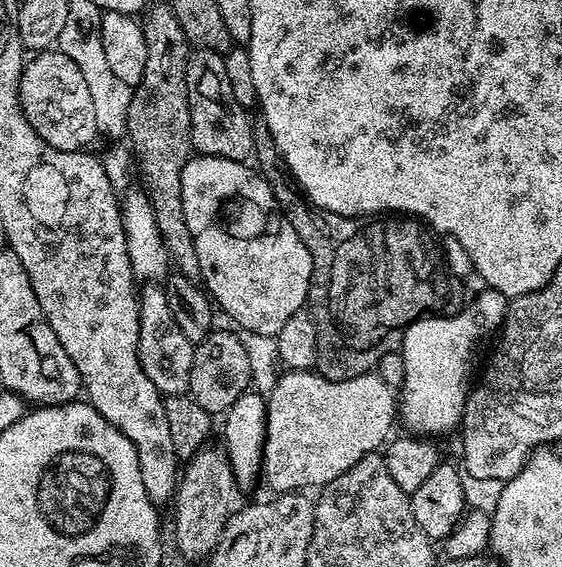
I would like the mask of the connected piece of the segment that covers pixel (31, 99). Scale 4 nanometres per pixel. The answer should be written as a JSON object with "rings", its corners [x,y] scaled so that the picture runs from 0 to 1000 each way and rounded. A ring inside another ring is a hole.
{"rings":[[[103,86],[68,90],[59,104],[37,122],[34,171],[37,190],[62,235],[98,263],[141,266],[157,261],[165,243],[174,243],[169,194],[162,182],[162,162],[141,115]]]}

